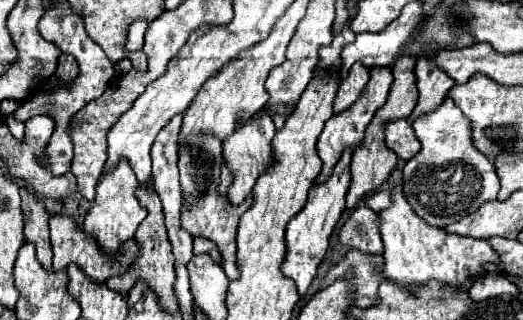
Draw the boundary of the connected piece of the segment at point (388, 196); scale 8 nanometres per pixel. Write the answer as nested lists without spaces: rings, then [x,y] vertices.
[[[378,191],[366,199],[366,205],[370,209],[374,209],[376,213],[382,209],[388,209],[392,205],[392,193],[390,191]]]

